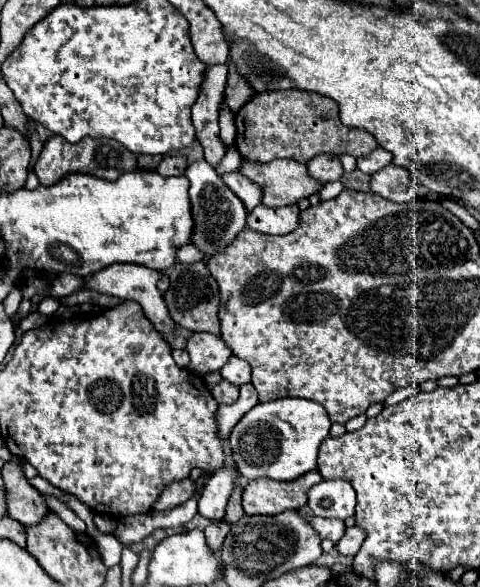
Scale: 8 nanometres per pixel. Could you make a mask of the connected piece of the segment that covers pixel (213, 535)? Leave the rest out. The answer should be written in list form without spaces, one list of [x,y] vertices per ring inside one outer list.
[[[221,521],[219,525],[211,523],[211,525],[205,529],[205,539],[207,539],[207,545],[209,545],[209,549],[211,549],[213,553],[219,551],[219,547],[221,547],[221,543],[223,543],[223,539],[225,539],[227,533],[229,533],[229,525],[227,525],[225,521]]]

